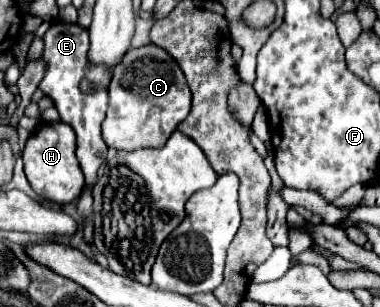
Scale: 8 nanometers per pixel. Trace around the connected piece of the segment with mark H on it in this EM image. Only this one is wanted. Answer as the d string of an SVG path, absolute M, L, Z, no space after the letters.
M43 121L25 143L23 163L29 185L37 195L47 199L49 203L55 205L73 203L77 201L77 195L81 195L85 179L79 161L75 157L75 133L71 125L65 125L61 121L51 121L51 123Z

